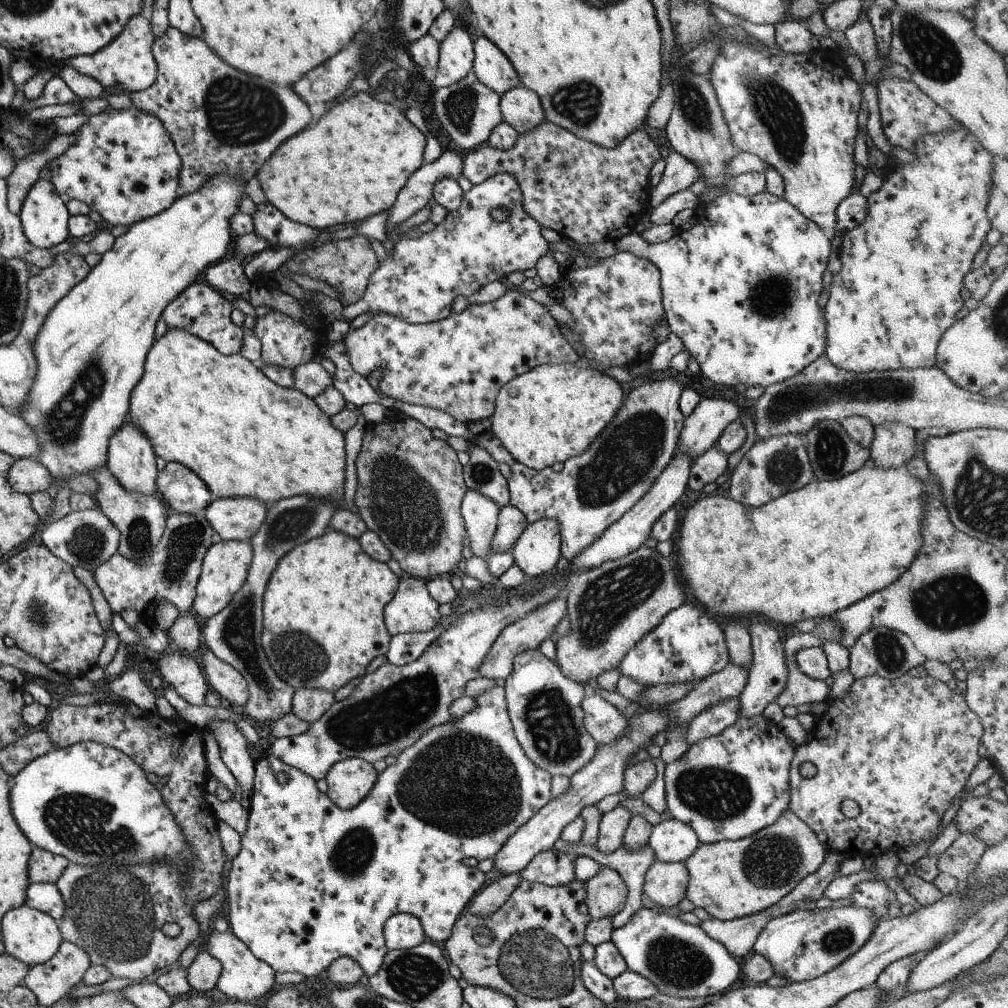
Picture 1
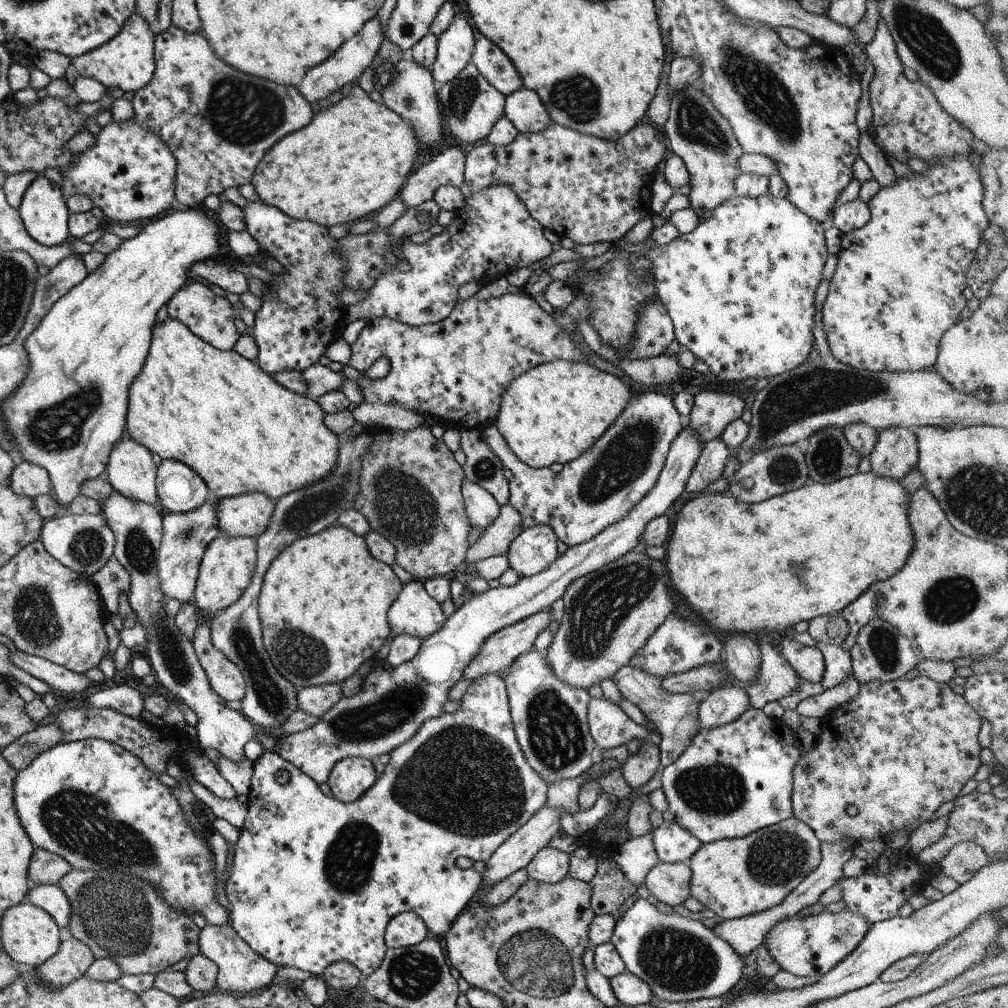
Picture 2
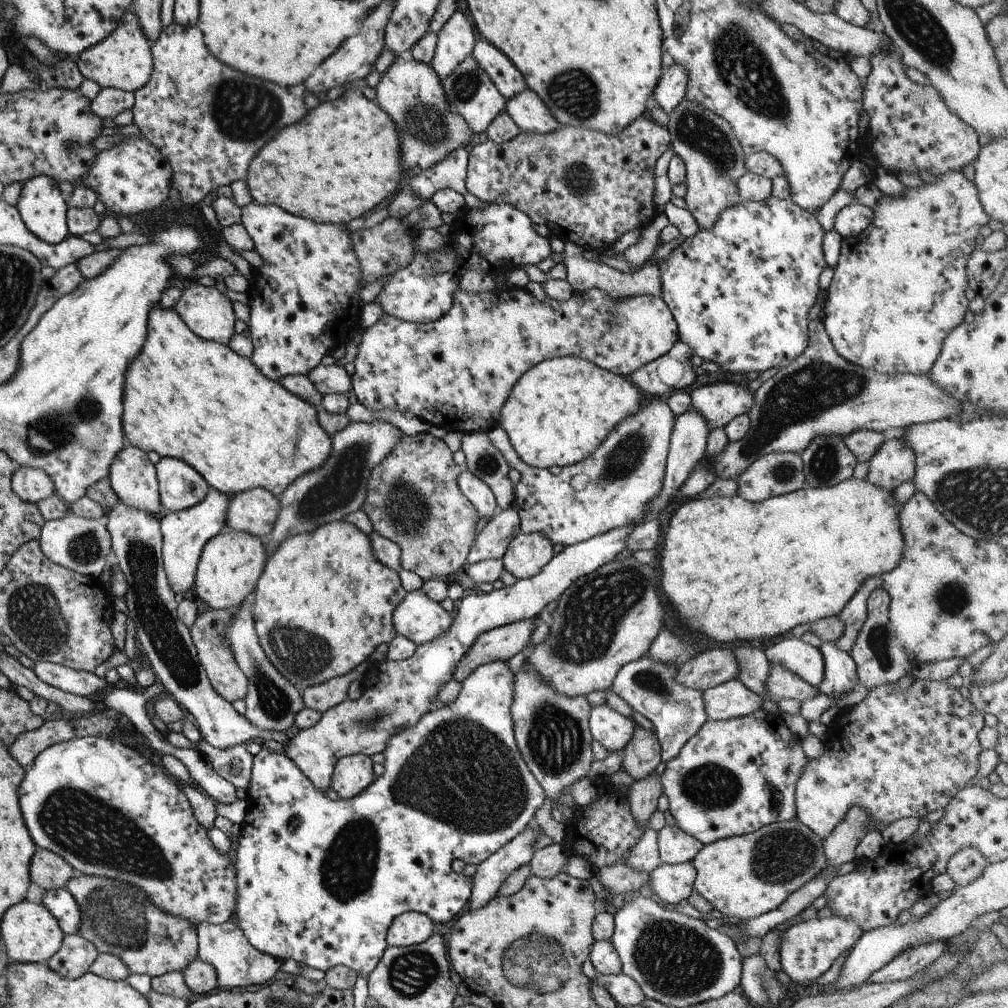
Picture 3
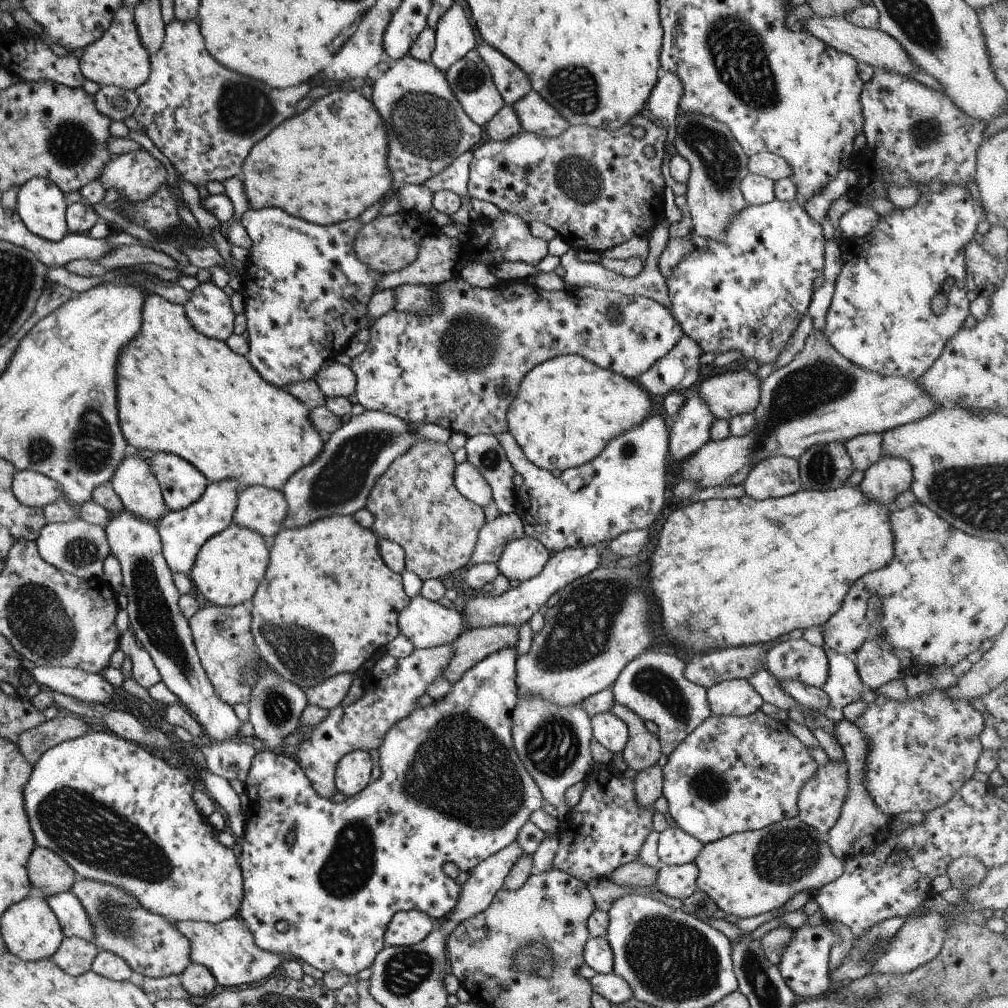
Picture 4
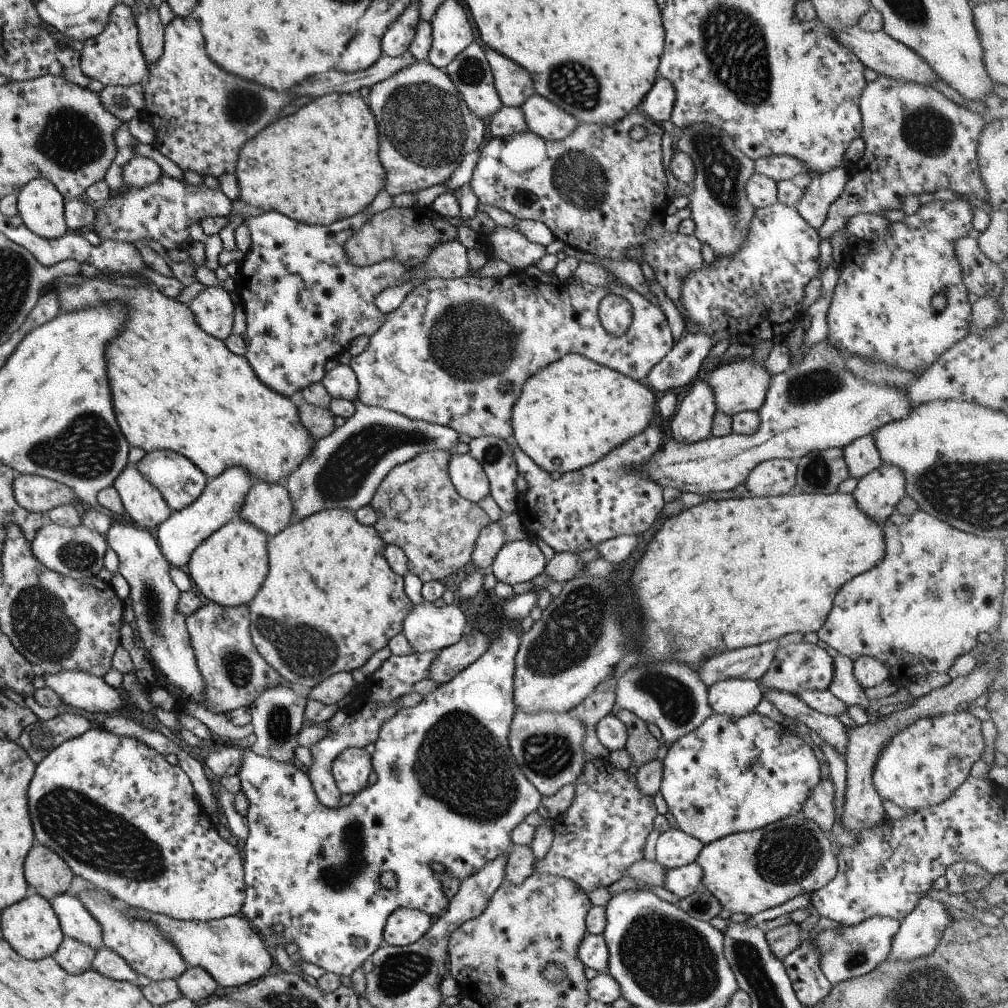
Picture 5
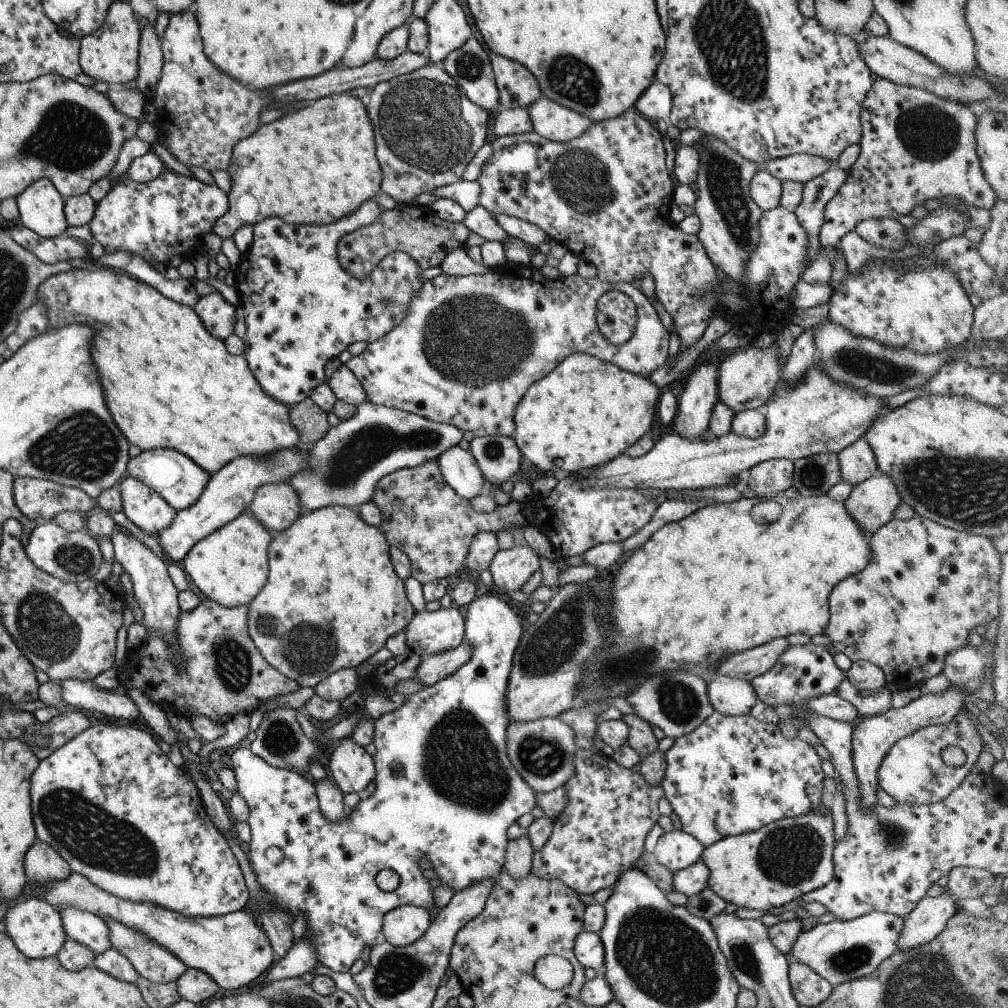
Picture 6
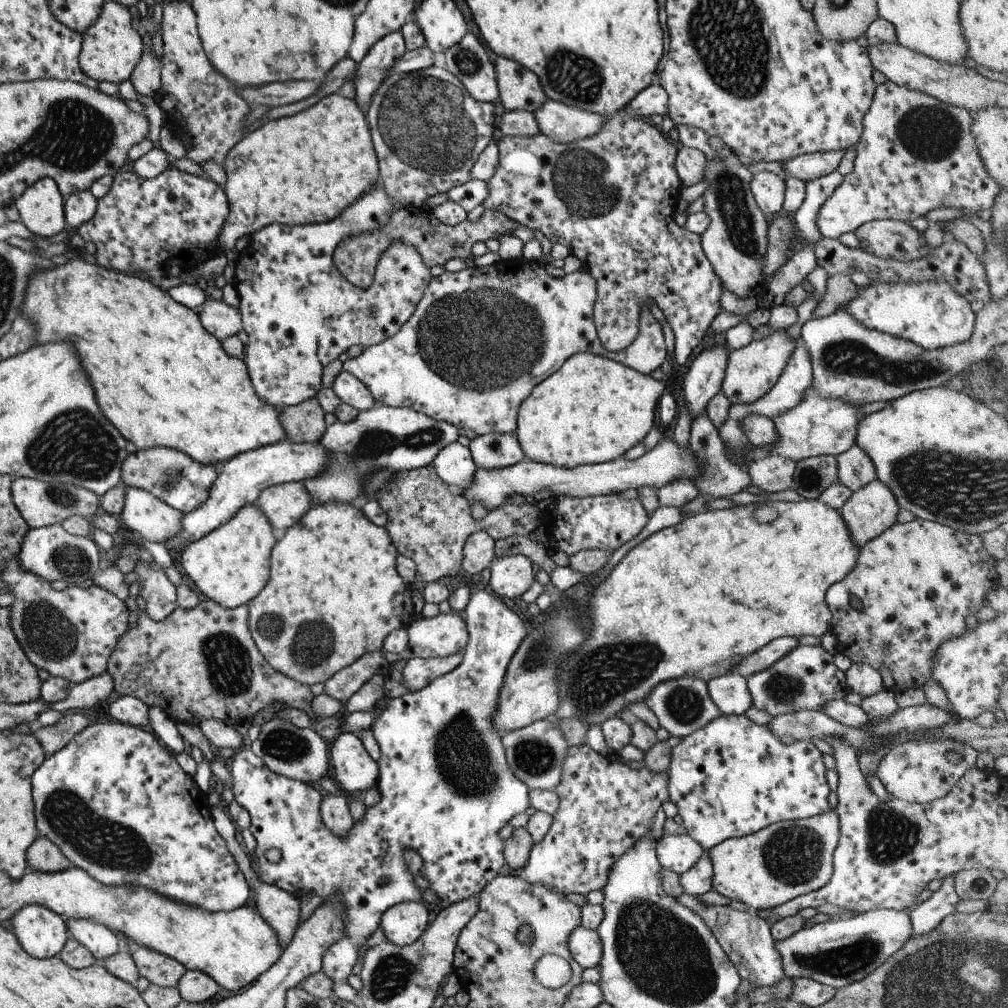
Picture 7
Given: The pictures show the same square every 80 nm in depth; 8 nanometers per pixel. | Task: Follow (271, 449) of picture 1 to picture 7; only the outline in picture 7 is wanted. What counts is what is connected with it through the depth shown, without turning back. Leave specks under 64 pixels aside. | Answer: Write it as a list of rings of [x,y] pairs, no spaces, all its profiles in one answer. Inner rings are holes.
[[[72,255],[69,262],[55,266],[51,270],[39,270],[35,272],[25,288],[25,298],[21,302],[21,312],[29,322],[33,322],[35,326],[36,344],[46,344],[49,342],[73,342],[75,354],[81,362],[81,368],[85,370],[86,378],[89,378],[91,386],[93,386],[93,394],[95,394],[95,402],[101,410],[101,414],[115,426],[115,429],[121,434],[125,441],[129,441],[137,450],[167,447],[173,448],[187,454],[195,462],[199,462],[201,466],[221,465],[225,461],[233,458],[234,455],[250,449],[261,448],[261,446],[269,446],[275,442],[285,441],[285,430],[279,423],[278,411],[275,407],[269,406],[267,402],[261,402],[261,398],[257,398],[255,390],[251,385],[249,374],[247,373],[245,362],[242,359],[227,356],[221,348],[221,344],[210,336],[203,326],[200,324],[198,315],[193,309],[186,308],[181,304],[173,301],[173,298],[167,294],[158,284],[153,284],[148,280],[141,280],[133,275],[122,274],[115,270],[108,270],[101,266],[84,262],[81,258]]]

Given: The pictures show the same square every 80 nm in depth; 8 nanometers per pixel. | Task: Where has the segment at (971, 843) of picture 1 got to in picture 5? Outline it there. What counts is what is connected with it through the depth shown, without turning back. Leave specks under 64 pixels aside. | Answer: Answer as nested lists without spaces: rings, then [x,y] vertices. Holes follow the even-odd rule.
[[[955,862],[945,870],[944,877],[947,879],[947,893],[951,895],[963,894],[969,892],[979,892],[983,890],[991,875],[985,870],[982,870],[973,862]]]

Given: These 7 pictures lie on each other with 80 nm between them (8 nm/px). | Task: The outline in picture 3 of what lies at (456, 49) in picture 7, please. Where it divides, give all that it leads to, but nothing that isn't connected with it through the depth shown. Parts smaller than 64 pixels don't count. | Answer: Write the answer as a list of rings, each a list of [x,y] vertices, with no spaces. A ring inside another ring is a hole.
[[[467,56],[447,78],[441,81],[441,88],[444,88],[445,102],[453,114],[459,114],[469,130],[476,136],[476,140],[482,139],[482,134],[487,130],[489,122],[497,117],[505,107],[505,98],[497,92],[487,74],[477,66],[477,62]]]

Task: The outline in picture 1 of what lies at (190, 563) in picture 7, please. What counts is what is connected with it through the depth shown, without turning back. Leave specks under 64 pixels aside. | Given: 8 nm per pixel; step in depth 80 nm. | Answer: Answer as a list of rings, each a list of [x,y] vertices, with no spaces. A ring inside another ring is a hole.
[[[216,539],[203,556],[200,574],[195,586],[192,608],[201,618],[207,620],[218,614],[231,602],[233,594],[243,586],[251,563],[251,546],[248,541],[223,541]]]

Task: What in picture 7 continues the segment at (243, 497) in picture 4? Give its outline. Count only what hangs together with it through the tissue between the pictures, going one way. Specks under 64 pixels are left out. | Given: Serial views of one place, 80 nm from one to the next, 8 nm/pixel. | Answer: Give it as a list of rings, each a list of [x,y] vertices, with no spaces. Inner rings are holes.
[[[301,481],[267,486],[253,506],[265,516],[271,528],[286,530],[312,507],[311,498]]]

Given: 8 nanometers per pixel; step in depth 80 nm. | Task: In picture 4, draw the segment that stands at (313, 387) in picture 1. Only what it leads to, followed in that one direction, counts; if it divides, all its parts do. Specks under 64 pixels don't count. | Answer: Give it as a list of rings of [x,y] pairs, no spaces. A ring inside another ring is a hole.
[[[331,362],[315,374],[315,384],[324,397],[348,397],[354,394],[355,376],[343,364]]]

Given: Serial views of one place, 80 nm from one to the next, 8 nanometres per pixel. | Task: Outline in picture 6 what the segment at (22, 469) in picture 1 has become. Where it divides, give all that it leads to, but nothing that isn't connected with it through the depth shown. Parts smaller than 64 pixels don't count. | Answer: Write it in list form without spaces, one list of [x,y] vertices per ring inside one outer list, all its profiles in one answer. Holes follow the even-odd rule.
[[[31,477],[12,480],[12,497],[19,512],[30,521],[46,518],[51,521],[60,512],[78,512],[86,517],[94,508],[95,501],[83,490]]]

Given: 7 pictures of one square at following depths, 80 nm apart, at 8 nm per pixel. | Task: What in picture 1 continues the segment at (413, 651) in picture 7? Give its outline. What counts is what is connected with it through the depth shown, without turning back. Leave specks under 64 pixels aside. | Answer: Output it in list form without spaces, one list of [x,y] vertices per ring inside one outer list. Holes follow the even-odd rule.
[[[410,576],[398,580],[393,598],[385,604],[383,622],[390,636],[427,632],[439,624],[438,605],[429,596],[426,582]]]

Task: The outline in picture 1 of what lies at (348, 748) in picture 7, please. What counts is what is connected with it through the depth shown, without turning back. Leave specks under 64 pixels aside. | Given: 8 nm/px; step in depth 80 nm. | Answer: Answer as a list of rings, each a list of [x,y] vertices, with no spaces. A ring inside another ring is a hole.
[[[345,758],[329,768],[324,780],[330,802],[341,810],[351,810],[369,794],[376,772],[365,760]]]

